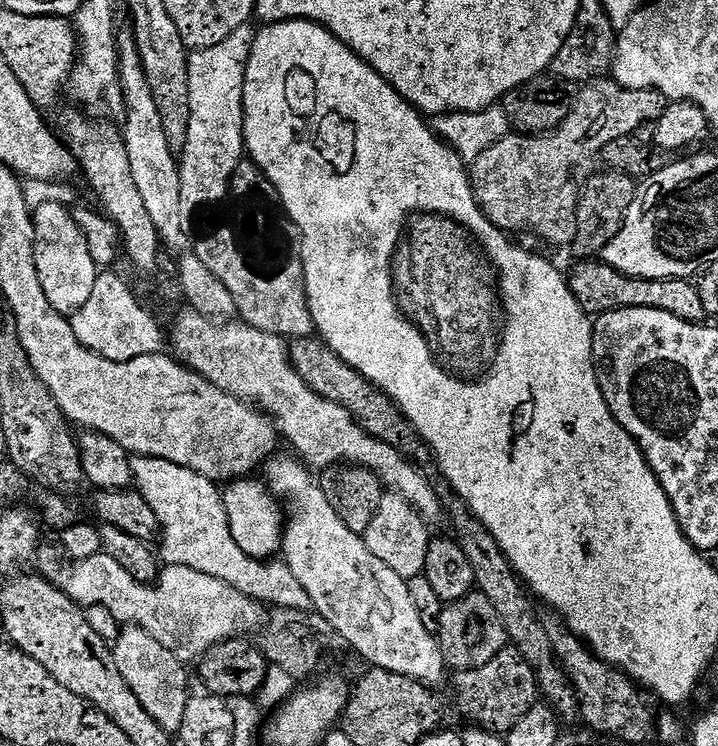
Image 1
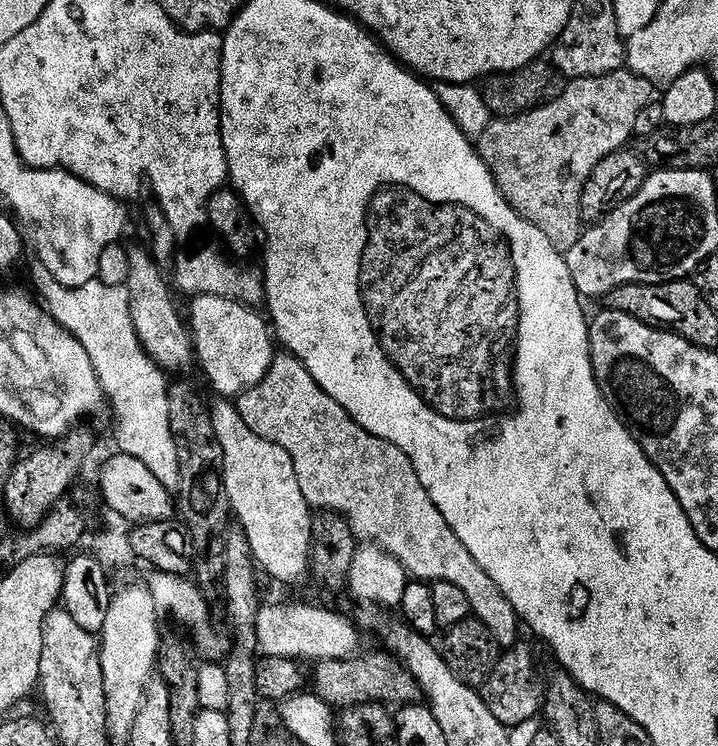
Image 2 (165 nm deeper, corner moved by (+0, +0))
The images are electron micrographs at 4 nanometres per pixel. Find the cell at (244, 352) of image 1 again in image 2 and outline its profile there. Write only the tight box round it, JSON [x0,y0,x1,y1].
[234,355,522,650]

